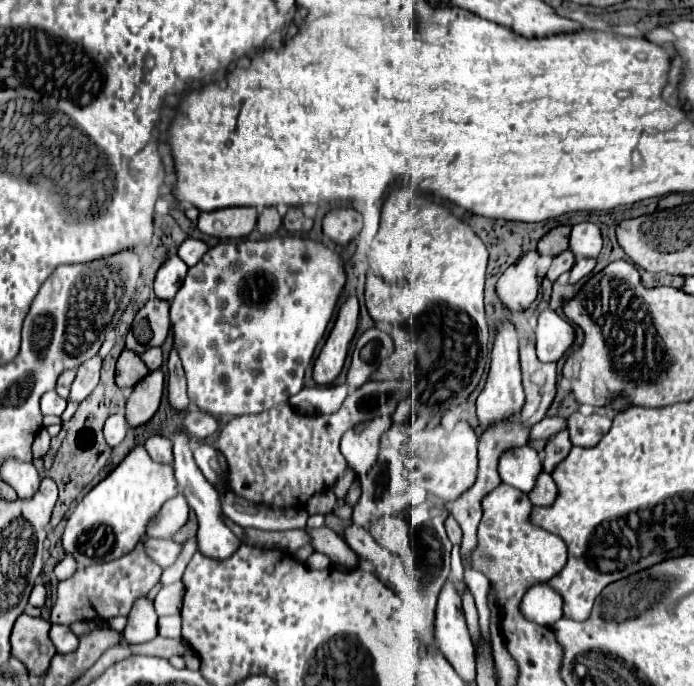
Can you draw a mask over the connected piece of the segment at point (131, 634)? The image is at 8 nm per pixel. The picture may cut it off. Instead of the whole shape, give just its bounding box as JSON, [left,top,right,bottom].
[122,596,158,644]

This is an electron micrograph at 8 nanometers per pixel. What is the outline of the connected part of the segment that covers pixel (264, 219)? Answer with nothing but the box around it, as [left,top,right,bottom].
[256,208,282,236]

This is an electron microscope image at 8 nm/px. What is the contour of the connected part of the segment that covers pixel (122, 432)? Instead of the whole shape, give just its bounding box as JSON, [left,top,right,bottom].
[104,414,128,446]

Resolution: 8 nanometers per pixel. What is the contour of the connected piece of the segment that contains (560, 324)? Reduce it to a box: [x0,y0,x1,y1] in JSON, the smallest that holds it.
[536,308,574,362]

